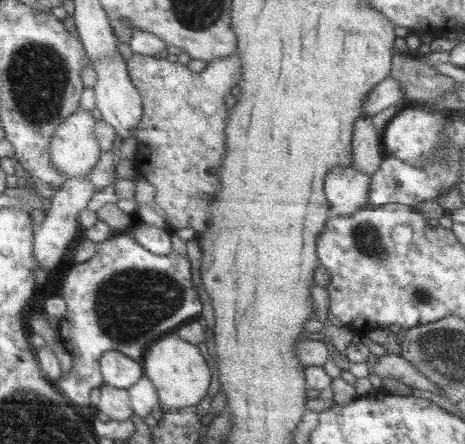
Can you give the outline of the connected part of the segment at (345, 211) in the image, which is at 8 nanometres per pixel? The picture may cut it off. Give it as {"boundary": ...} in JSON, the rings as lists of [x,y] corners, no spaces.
{"boundary":[[[351,166],[330,168],[322,182],[324,195],[335,216],[351,216],[367,208],[370,176]]]}

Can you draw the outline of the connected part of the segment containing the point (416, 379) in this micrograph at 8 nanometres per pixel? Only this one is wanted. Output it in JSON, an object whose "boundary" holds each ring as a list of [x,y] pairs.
{"boundary":[[[387,353],[386,356],[377,358],[371,373],[377,374],[381,378],[394,378],[411,389],[416,388],[440,394],[440,388],[436,384],[431,383],[422,372],[413,367],[413,364],[405,362],[401,356],[394,353]]]}

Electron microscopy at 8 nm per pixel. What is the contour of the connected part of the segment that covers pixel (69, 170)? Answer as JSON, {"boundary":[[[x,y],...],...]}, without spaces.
{"boundary":[[[81,109],[65,120],[53,135],[51,145],[52,161],[68,176],[68,180],[73,177],[85,176],[93,165],[99,160],[102,150],[94,135],[95,119],[90,111]]]}

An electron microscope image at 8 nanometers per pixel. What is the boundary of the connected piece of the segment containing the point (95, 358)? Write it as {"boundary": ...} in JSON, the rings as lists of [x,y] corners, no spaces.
{"boundary":[[[113,234],[108,240],[97,244],[93,258],[71,266],[60,295],[67,304],[66,314],[59,320],[60,337],[67,351],[73,356],[70,374],[62,376],[57,385],[59,390],[89,418],[89,390],[101,384],[99,376],[99,354],[115,351],[142,363],[145,350],[163,335],[175,331],[185,322],[199,318],[201,302],[191,281],[189,258],[169,252],[165,256],[151,254],[125,234]]]}

